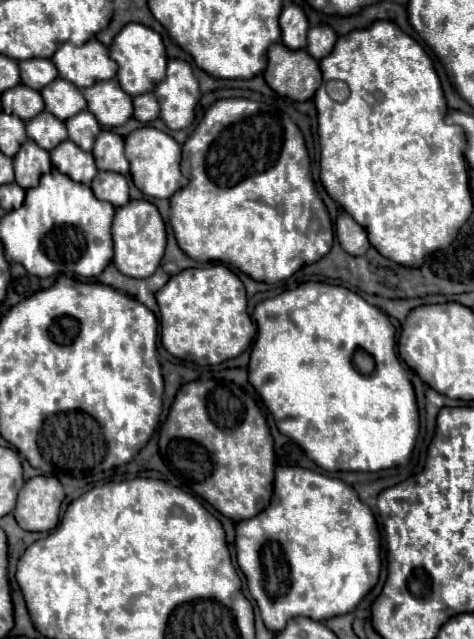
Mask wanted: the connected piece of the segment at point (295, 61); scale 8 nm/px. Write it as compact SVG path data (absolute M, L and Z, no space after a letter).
M284 44L268 48L268 68L264 72L268 86L290 100L312 100L322 86L318 62L306 50L288 50Z

